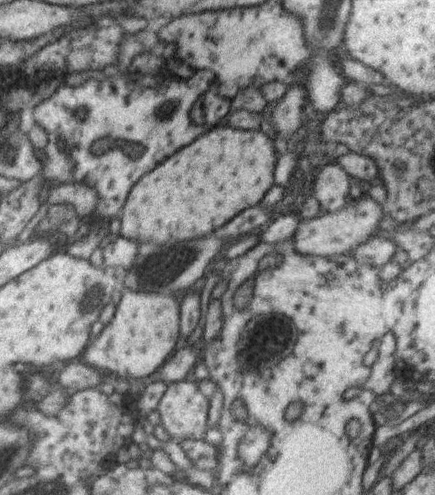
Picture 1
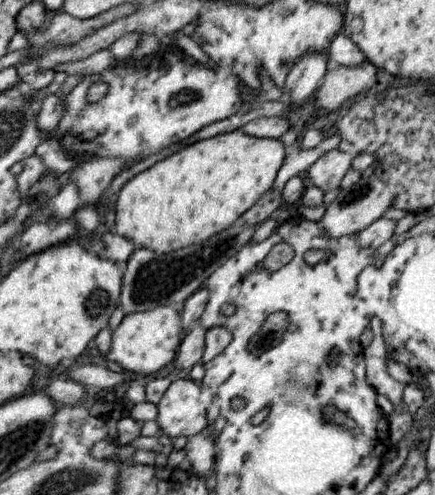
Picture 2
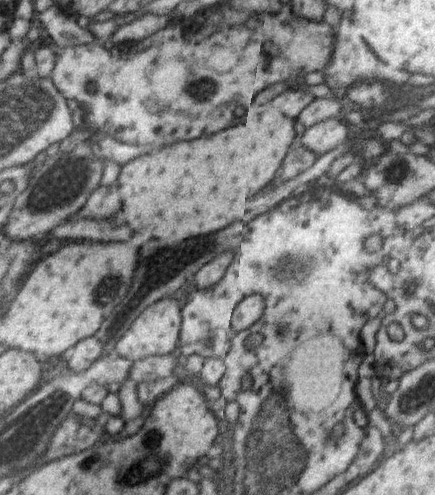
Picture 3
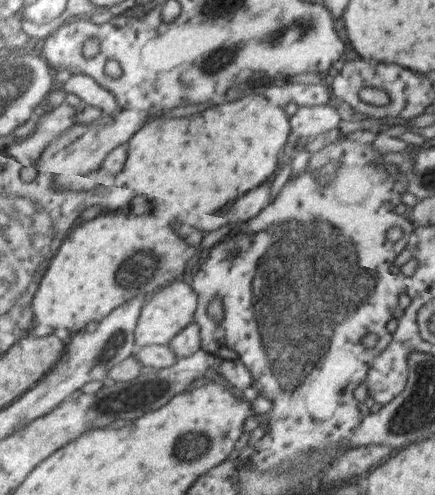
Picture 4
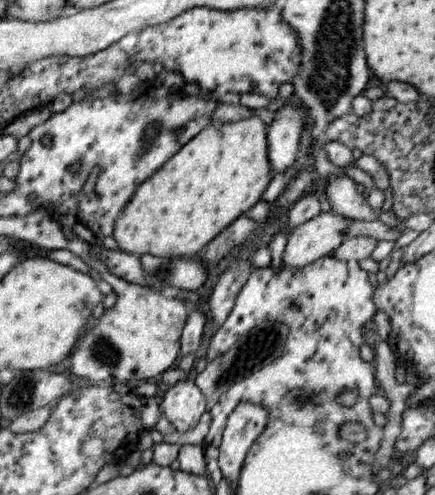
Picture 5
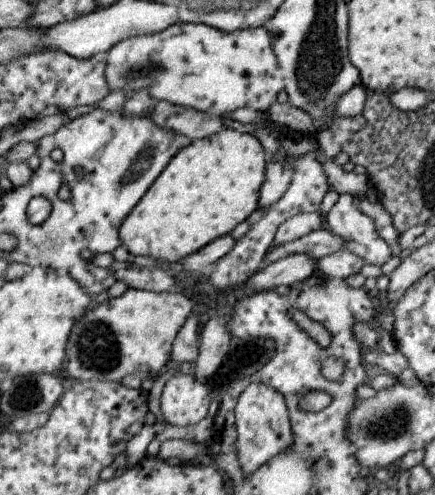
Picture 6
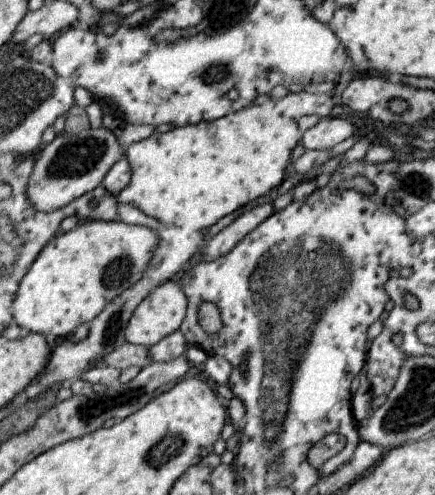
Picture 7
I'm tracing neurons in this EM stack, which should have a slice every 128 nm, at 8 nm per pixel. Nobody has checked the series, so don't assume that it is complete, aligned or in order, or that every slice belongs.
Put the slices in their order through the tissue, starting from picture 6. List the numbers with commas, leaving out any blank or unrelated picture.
6, 5, 1, 2, 3, 7, 4

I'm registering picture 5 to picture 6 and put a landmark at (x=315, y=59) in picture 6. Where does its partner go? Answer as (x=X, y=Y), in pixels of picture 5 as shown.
(x=318, y=53)

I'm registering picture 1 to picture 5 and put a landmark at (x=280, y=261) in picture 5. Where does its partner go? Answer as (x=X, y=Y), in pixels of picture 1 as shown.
(x=274, y=263)

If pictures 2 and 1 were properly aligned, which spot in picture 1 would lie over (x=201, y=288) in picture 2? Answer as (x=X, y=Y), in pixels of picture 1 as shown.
(x=198, y=273)

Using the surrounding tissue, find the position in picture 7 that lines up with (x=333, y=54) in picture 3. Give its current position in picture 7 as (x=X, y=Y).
(x=332, y=65)

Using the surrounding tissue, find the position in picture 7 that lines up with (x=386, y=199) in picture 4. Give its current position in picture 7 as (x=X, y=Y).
(x=396, y=202)

